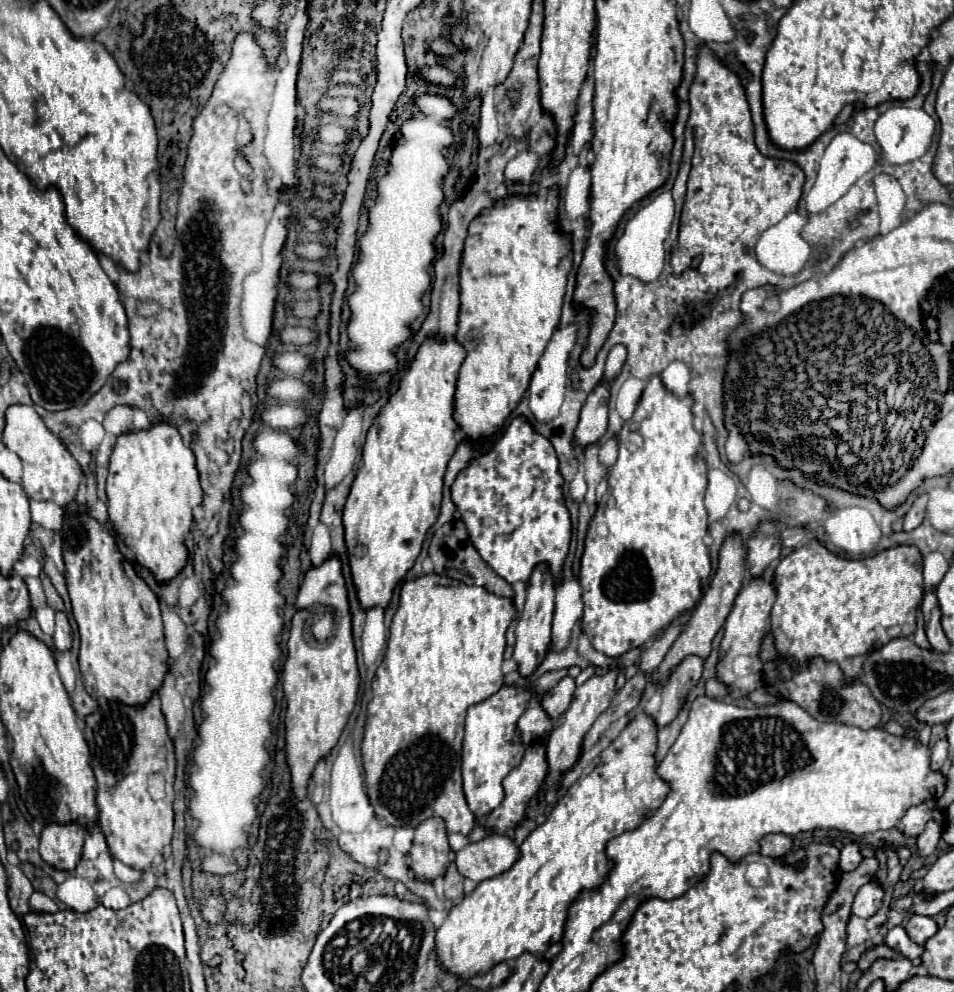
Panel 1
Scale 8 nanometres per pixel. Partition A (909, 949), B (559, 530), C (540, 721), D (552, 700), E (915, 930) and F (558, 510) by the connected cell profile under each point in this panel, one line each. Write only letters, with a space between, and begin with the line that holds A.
A
B F
C
D
E

